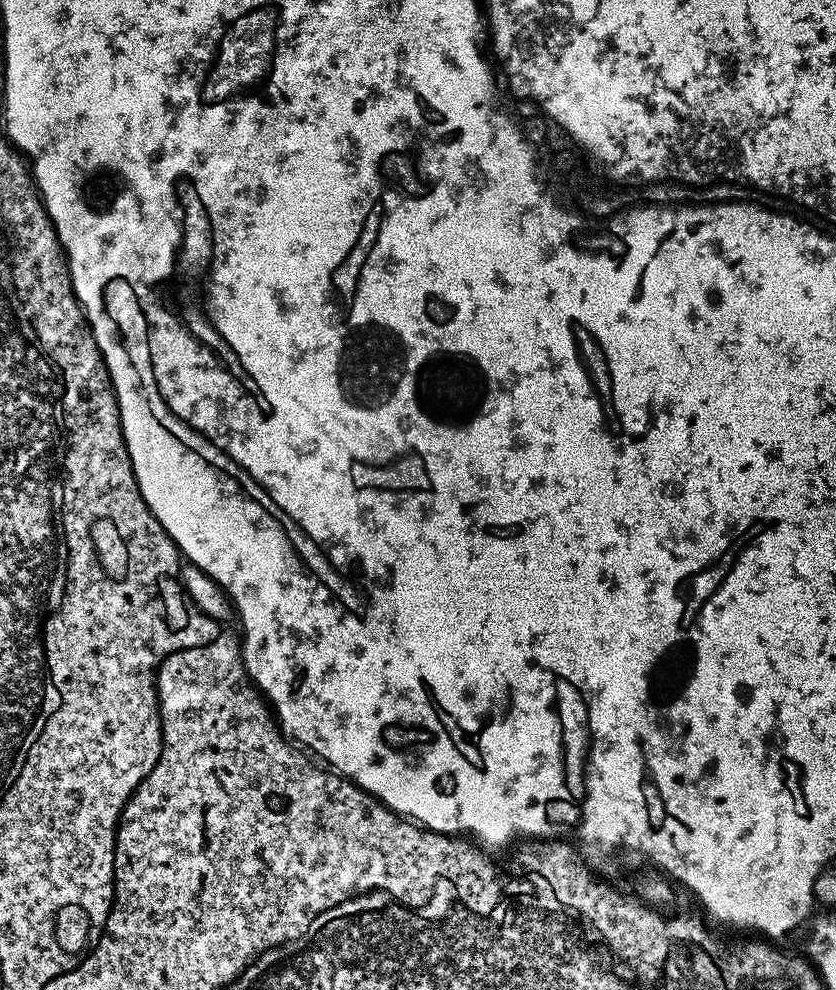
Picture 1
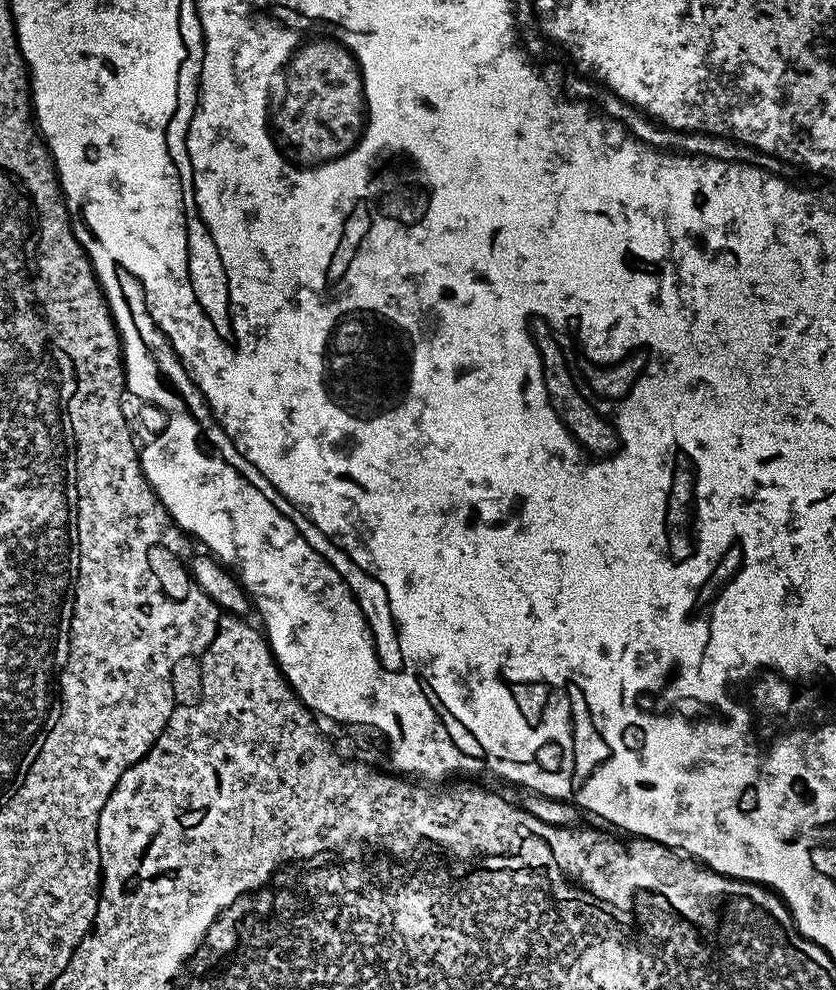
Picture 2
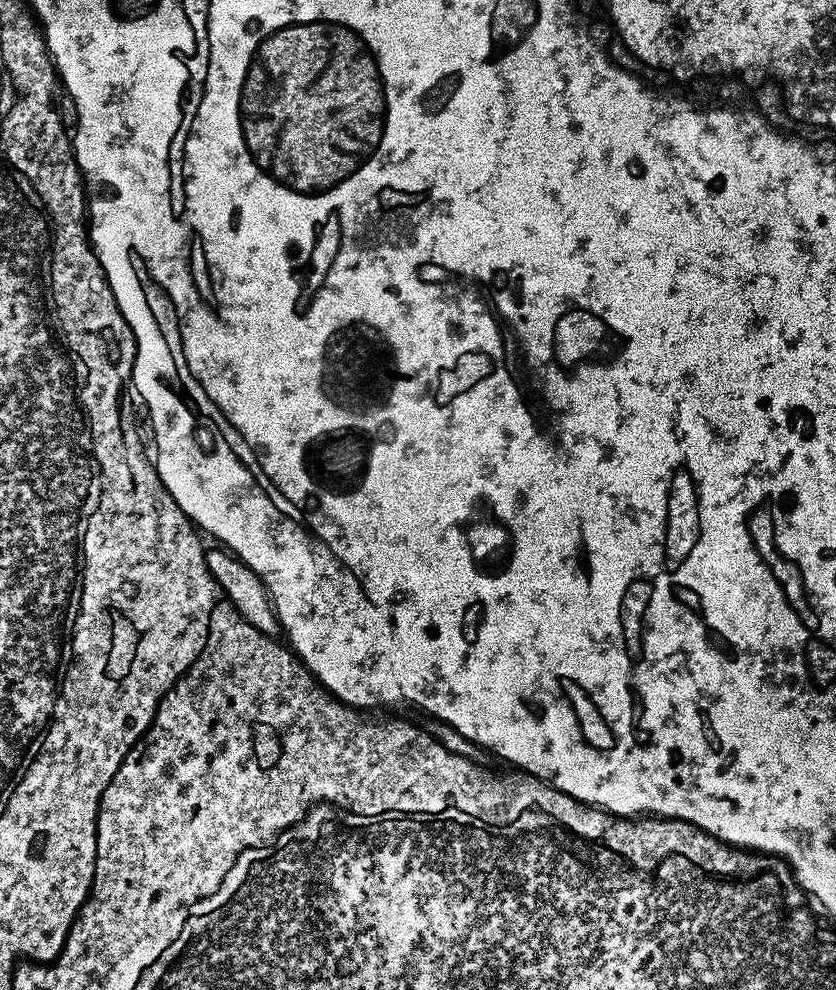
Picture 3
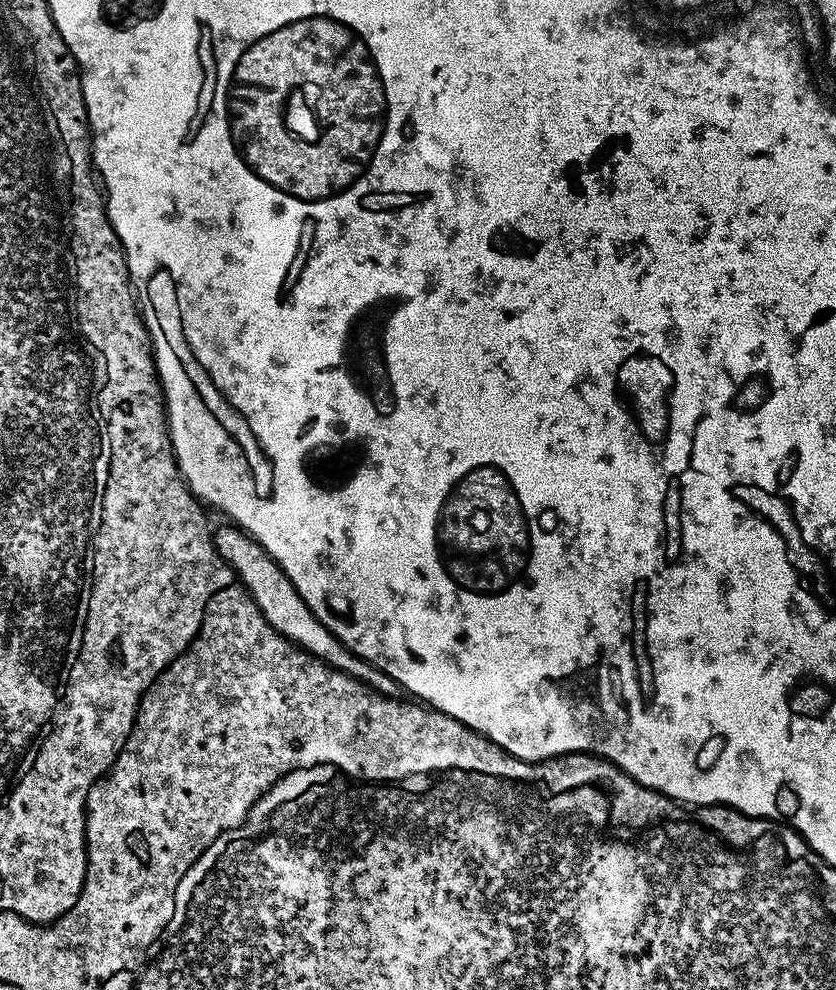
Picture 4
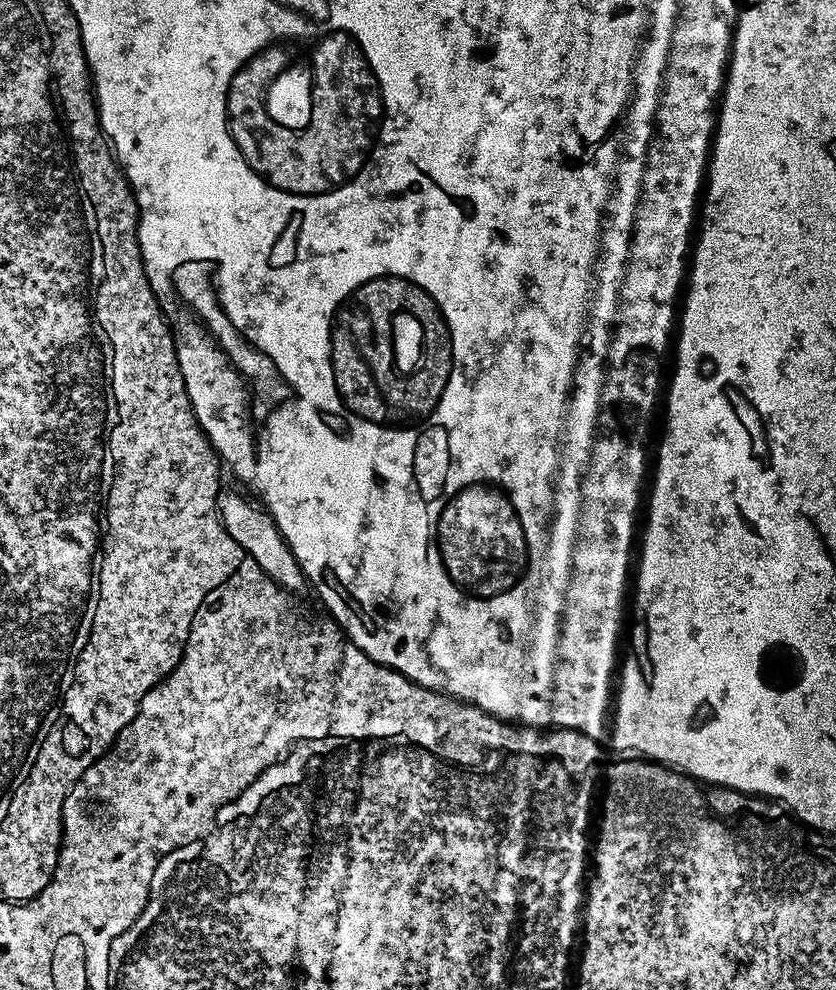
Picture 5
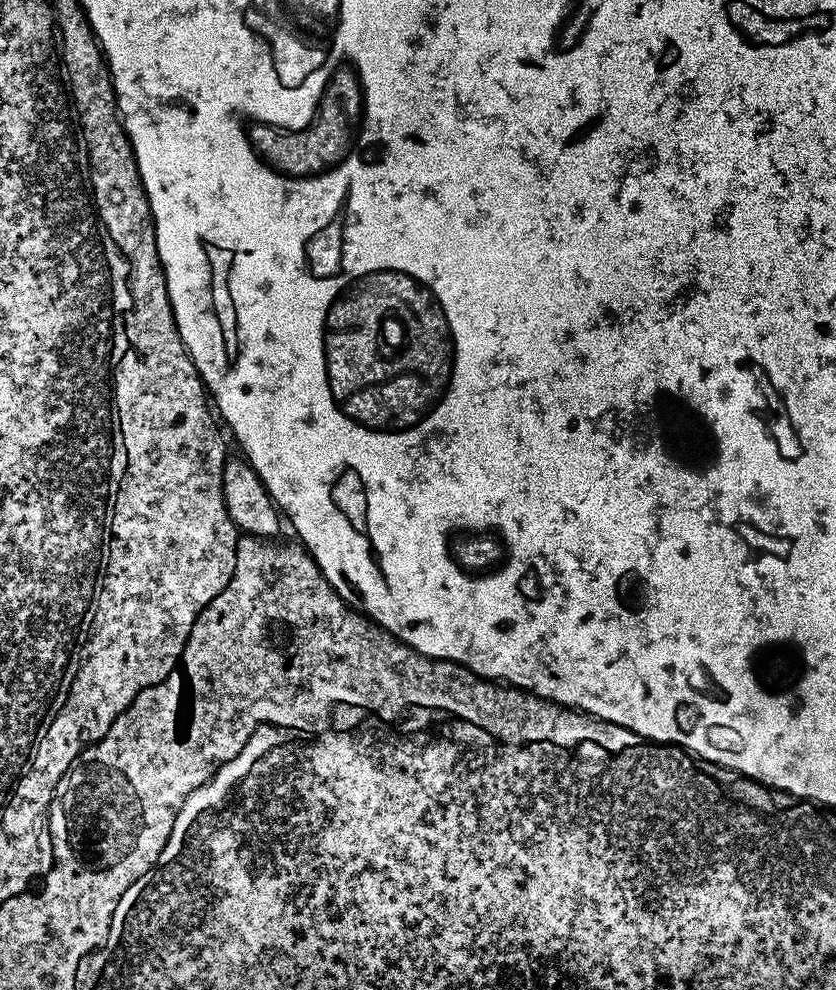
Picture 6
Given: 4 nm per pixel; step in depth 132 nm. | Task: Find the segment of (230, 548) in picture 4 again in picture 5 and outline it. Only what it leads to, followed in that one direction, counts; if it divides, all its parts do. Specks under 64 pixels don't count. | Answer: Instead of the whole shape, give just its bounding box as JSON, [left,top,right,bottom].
[216,490,306,594]

